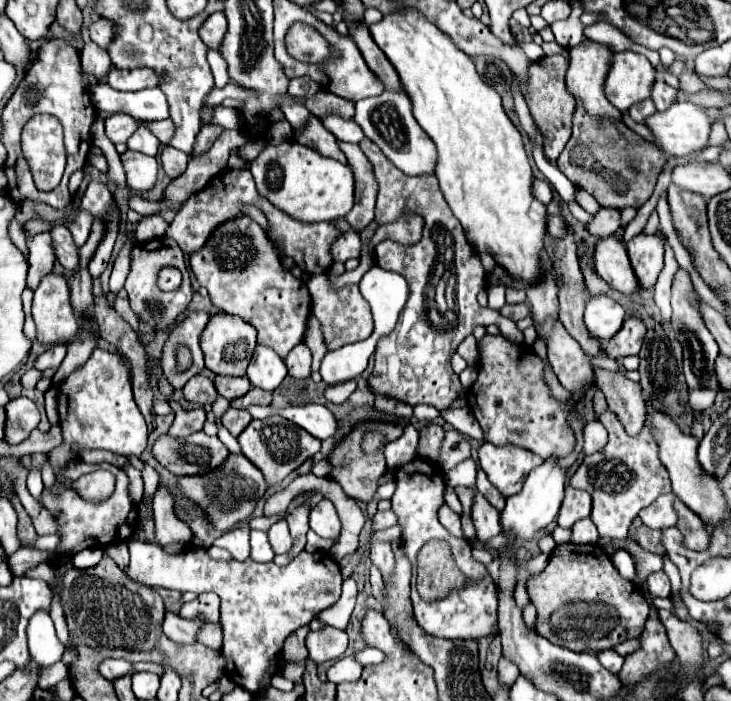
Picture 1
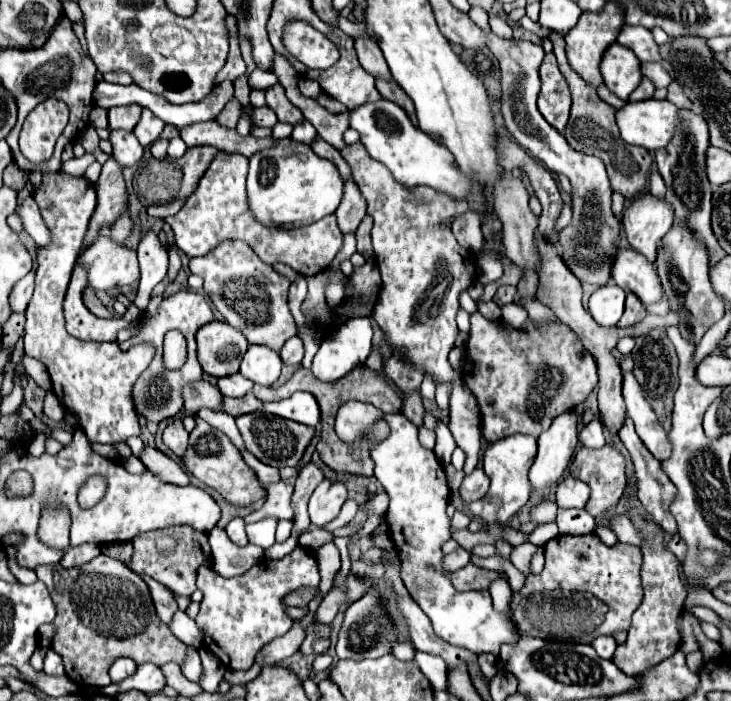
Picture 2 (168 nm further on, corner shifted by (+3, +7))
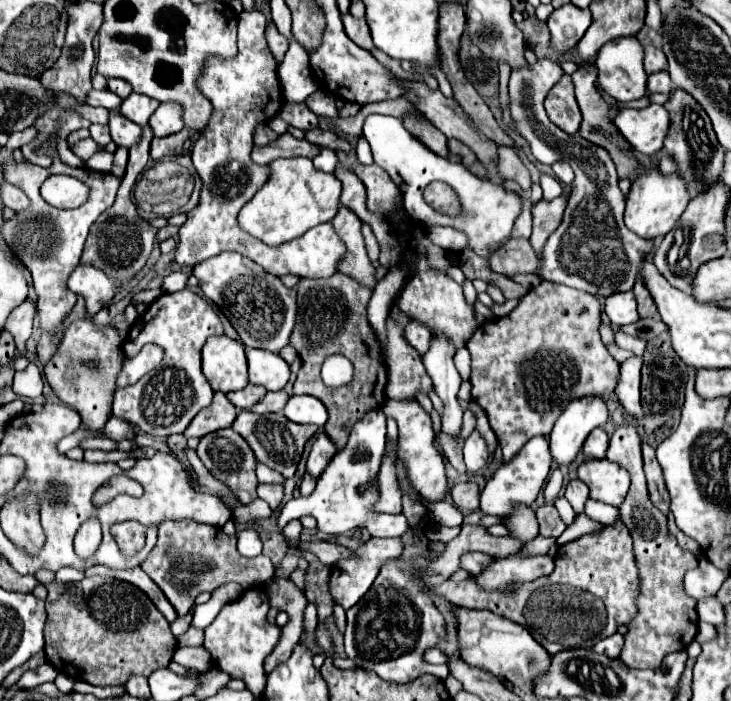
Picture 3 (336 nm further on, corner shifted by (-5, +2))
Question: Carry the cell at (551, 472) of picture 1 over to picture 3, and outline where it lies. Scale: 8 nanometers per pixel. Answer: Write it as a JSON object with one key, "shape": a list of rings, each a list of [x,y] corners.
{"shape":[[[580,397],[570,401],[550,433],[550,451],[558,465],[574,461],[588,433],[608,421],[608,407],[602,397]]]}

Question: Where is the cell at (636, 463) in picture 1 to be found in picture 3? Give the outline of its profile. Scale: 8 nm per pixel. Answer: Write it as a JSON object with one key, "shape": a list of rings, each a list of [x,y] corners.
{"shape":[[[590,459],[580,465],[578,479],[582,479],[590,489],[590,499],[602,501],[606,505],[618,507],[630,485],[630,477],[626,469],[620,469],[620,465],[606,461],[606,459]]]}

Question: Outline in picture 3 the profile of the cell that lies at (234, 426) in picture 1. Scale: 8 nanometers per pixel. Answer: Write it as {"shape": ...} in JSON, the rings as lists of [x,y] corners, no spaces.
{"shape":[[[282,389],[282,391],[276,391],[276,393],[266,393],[266,397],[256,405],[252,407],[250,411],[254,413],[272,413],[272,411],[282,411],[286,401],[288,401],[288,393]]]}

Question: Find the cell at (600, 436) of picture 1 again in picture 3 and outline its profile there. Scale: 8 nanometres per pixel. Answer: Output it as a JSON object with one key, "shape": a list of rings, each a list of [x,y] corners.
{"shape":[[[602,427],[592,429],[592,433],[586,437],[584,445],[582,445],[582,453],[594,459],[604,459],[606,457],[606,449],[608,449],[608,435]]]}

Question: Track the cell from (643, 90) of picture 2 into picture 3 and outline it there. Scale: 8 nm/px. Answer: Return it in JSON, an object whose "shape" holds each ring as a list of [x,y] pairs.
{"shape":[[[666,71],[648,75],[648,91],[650,93],[670,93],[672,89],[674,89],[674,85],[672,85],[672,79]]]}

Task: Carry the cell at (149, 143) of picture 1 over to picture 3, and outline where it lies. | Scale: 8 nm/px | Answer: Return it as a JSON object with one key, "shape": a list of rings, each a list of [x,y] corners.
{"shape":[[[170,101],[170,103],[162,103],[156,113],[150,117],[150,123],[154,127],[154,135],[156,137],[166,137],[172,133],[178,133],[184,127],[184,119],[182,119],[184,111],[182,105]]]}

